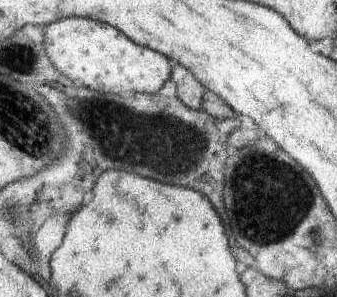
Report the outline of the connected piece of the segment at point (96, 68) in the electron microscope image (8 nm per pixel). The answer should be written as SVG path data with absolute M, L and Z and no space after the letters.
M67 18L47 28L44 45L55 68L69 80L104 94L157 94L171 78L171 62L162 52L131 42L117 28L89 18Z

